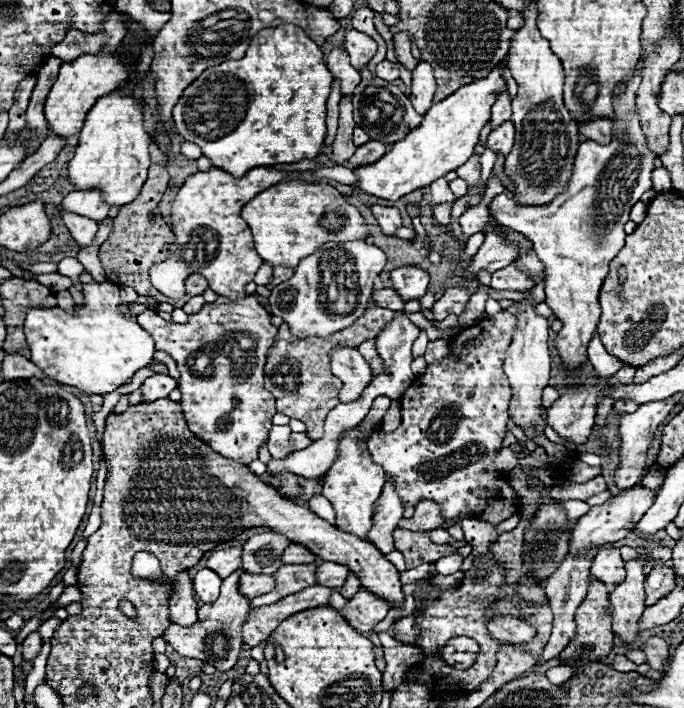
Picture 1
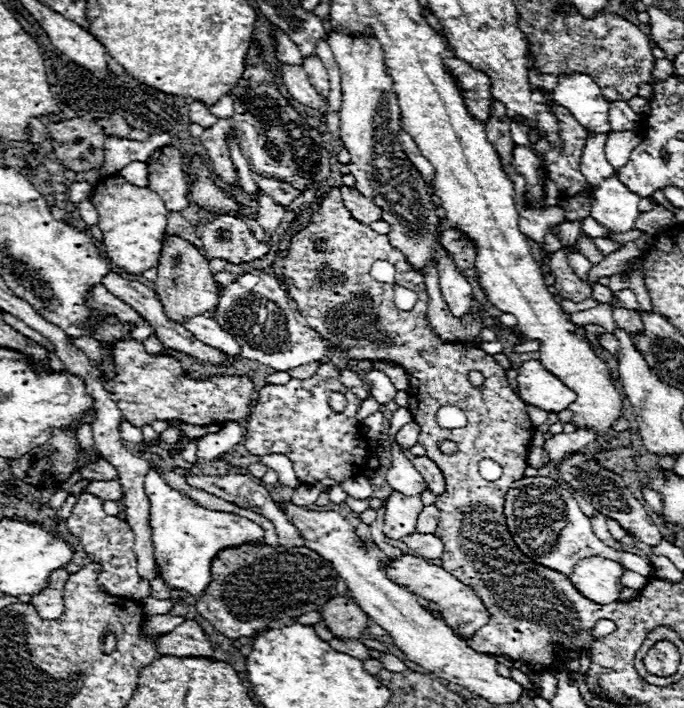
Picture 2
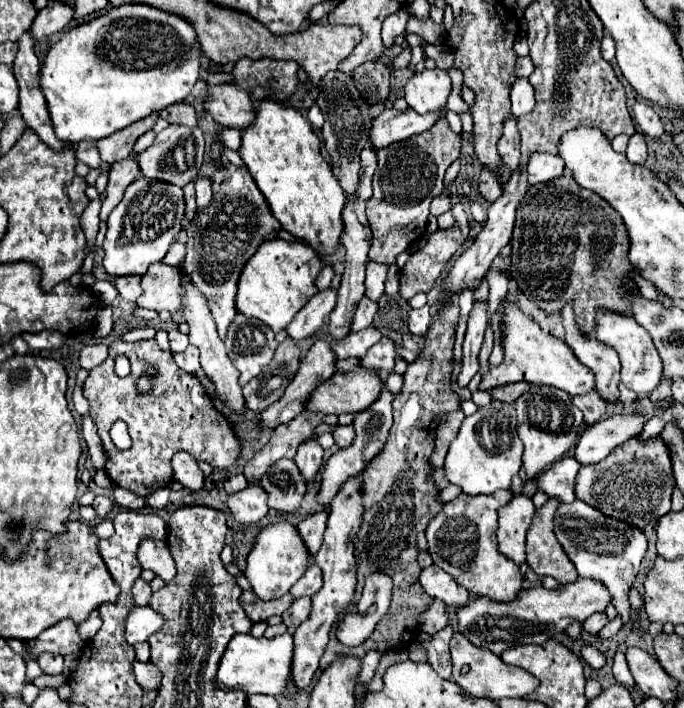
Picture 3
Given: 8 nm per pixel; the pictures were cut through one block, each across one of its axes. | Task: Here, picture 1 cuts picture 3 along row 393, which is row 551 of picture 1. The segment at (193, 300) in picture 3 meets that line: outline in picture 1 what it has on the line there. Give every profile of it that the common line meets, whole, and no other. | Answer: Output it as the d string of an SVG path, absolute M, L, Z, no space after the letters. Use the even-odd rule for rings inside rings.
M234 546L234 548L224 548L214 552L208 558L208 568L212 568L220 578L230 576L232 572L236 572L242 566L242 548Z

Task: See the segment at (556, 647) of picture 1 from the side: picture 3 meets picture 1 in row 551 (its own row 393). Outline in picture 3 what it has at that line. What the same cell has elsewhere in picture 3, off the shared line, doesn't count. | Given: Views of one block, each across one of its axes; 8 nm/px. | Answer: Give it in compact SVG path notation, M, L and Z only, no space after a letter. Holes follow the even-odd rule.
M598 392L582 394L582 396L572 396L572 404L576 404L576 406L582 410L586 424L594 424L594 422L602 420L604 414L606 414L606 406L608 406L608 404L598 396Z

